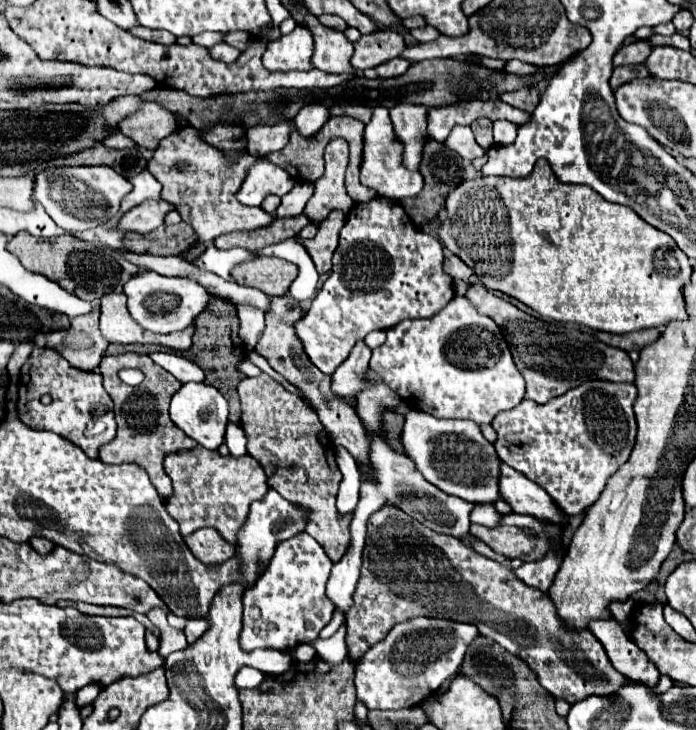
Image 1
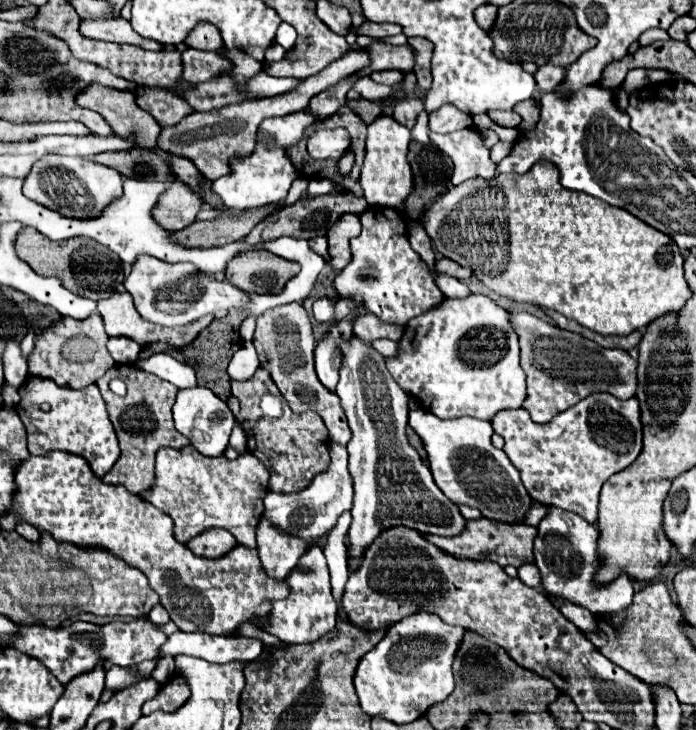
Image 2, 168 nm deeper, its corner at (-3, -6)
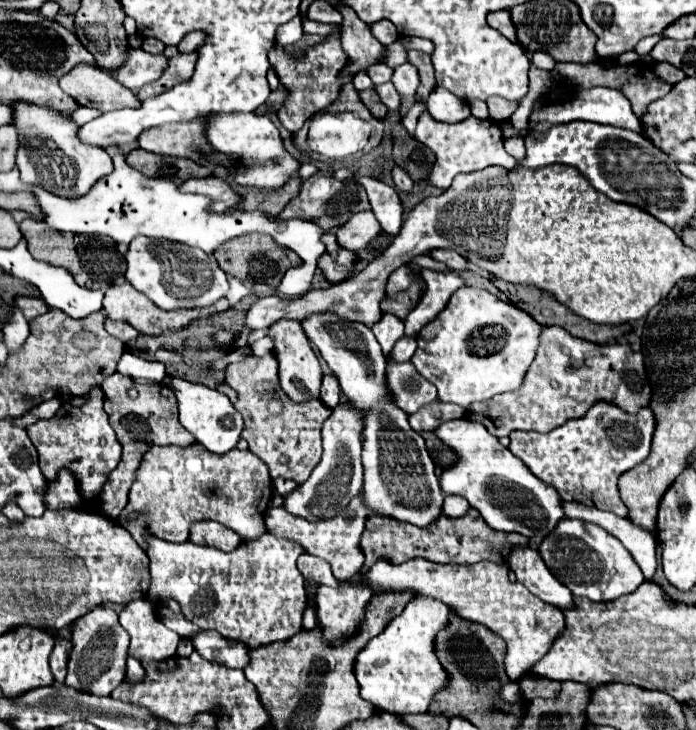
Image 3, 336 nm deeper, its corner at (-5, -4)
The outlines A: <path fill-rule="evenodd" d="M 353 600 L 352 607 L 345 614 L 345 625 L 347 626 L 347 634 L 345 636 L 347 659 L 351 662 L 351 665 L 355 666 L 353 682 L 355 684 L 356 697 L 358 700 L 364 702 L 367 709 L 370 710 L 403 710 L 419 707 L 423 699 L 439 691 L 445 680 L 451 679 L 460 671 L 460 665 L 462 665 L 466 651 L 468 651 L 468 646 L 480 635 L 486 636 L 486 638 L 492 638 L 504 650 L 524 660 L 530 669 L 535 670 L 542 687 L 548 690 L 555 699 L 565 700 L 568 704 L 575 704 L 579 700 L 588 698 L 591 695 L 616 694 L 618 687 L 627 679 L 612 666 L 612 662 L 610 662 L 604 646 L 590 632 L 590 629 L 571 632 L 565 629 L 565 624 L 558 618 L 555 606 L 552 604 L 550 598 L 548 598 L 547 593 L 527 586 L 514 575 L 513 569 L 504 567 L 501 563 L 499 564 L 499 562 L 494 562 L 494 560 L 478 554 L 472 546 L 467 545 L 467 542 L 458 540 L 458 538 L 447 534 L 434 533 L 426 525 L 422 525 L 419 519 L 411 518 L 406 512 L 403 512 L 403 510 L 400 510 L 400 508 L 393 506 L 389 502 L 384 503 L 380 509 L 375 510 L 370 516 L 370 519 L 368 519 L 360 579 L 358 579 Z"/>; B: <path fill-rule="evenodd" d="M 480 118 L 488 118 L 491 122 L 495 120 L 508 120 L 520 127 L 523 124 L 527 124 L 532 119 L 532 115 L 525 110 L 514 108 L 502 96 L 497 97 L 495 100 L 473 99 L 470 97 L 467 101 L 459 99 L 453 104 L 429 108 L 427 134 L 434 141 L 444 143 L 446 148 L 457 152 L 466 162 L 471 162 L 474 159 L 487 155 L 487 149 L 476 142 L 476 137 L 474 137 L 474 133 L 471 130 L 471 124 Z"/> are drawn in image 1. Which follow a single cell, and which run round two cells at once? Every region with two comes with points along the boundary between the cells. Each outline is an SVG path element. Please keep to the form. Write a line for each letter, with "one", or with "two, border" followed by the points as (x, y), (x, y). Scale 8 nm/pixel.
A: two, border (481, 634), (471, 623), (440, 617), (416, 616), (397, 624), (355, 666)
B: two, border (470, 126), (458, 124), (448, 134), (444, 142)

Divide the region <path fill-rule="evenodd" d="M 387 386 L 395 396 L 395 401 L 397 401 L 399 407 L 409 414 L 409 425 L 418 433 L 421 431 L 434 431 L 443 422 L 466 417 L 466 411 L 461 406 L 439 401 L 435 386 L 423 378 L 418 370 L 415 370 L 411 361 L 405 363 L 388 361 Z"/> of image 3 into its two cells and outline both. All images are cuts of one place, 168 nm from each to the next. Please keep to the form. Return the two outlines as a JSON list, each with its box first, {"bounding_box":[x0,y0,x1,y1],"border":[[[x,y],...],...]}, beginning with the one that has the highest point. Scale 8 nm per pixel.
[{"bounding_box":[387,361,438,415],"border":[[[388,361],[387,386],[399,407],[409,415],[415,414],[422,406],[438,399],[435,386],[415,370],[411,361],[405,363]]]},{"bounding_box":[409,399,466,433],"border":[[[436,399],[422,406],[415,414],[409,415],[409,425],[418,433],[434,431],[443,422],[461,417],[466,417],[466,411],[461,406]]]}]

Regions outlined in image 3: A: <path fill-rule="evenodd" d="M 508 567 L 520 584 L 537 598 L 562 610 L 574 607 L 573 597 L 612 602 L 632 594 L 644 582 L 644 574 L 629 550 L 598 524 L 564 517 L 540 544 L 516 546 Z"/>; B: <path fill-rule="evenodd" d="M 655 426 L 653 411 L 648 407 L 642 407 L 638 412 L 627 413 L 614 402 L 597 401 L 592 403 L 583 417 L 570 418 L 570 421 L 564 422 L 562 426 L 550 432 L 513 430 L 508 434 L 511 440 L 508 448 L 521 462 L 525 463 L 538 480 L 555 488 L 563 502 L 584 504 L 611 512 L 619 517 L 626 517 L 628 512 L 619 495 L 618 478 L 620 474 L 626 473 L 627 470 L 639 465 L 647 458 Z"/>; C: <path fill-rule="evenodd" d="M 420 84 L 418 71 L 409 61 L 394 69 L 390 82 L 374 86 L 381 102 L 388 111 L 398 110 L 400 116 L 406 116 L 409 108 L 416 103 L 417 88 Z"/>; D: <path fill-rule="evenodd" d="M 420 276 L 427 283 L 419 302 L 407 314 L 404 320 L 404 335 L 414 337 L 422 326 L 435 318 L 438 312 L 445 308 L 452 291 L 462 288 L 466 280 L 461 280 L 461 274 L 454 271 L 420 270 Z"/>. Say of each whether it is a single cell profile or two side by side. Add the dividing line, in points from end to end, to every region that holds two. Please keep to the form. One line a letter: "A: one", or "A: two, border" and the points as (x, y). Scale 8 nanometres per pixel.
A: two, border (537, 546), (540, 558), (550, 573), (574, 596)
B: one
C: two, border (390, 80), (401, 99), (398, 109)
D: one

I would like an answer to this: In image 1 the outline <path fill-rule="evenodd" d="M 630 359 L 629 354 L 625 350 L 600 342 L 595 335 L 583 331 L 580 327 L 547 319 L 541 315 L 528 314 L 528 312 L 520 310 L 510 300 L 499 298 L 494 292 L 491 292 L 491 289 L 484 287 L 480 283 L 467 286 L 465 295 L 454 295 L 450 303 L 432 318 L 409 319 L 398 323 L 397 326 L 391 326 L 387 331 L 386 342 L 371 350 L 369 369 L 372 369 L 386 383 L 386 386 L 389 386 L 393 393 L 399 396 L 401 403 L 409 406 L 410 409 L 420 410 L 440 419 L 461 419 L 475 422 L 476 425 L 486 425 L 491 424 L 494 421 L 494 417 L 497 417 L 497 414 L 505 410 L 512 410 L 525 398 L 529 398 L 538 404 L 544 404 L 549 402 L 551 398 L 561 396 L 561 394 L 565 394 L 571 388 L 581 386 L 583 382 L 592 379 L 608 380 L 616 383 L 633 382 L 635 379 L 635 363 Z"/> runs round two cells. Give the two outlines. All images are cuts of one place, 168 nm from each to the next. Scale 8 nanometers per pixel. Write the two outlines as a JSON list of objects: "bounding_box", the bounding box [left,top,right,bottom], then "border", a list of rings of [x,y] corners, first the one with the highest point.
[{"bounding_box":[465,283,635,404],"border":[[[482,283],[467,286],[465,298],[469,299],[478,313],[489,316],[500,327],[512,353],[514,363],[516,363],[518,371],[525,380],[525,398],[529,398],[538,404],[544,404],[549,402],[551,398],[561,396],[571,388],[581,386],[583,382],[592,379],[616,383],[633,382],[635,379],[635,363],[630,360],[631,358],[625,350],[600,342],[595,335],[583,331],[580,327],[547,319],[541,315],[528,314],[528,312],[520,310],[518,306],[514,306],[510,300],[496,296],[494,292],[491,292],[491,289],[484,287]]]},{"bounding_box":[369,295,525,425],"border":[[[454,295],[454,298],[450,300],[450,303],[432,318],[409,319],[398,323],[397,326],[391,326],[387,331],[386,342],[381,346],[378,346],[378,348],[371,350],[369,369],[372,369],[375,374],[386,383],[386,386],[389,386],[393,393],[396,393],[396,395],[399,396],[401,403],[409,406],[410,409],[420,410],[440,419],[461,419],[475,422],[476,425],[491,424],[494,421],[494,417],[497,417],[497,414],[505,410],[512,410],[522,402],[522,399],[525,399],[525,380],[518,371],[516,363],[514,363],[512,353],[510,352],[500,327],[498,327],[496,322],[494,322],[492,318],[489,318],[489,316],[478,313],[478,311],[475,310],[474,305],[469,302],[469,299],[465,298],[465,295]]]}]

